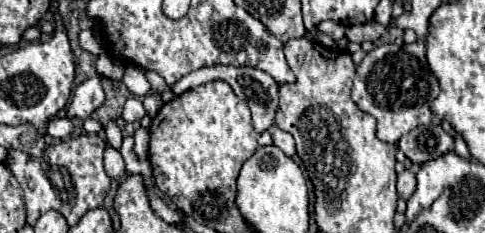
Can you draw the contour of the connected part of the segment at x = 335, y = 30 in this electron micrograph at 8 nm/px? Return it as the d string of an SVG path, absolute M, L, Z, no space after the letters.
M323 21L317 29L319 29L319 31L325 31L325 33L331 35L333 39L341 39L341 37L343 37L343 31L345 31L345 27L343 27L341 23L335 23L335 21Z

